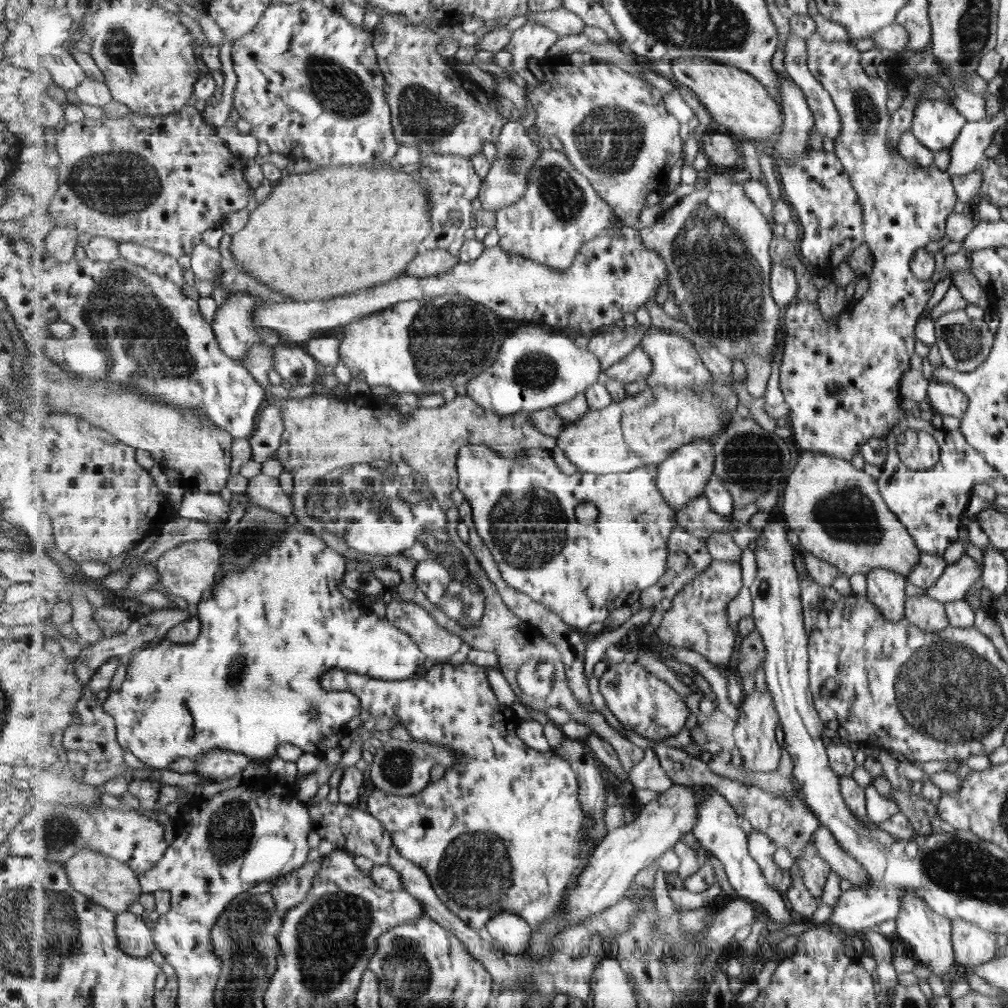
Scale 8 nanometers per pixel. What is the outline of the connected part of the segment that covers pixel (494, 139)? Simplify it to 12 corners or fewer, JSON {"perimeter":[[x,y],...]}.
{"perimeter":[[390,14],[372,30],[395,136],[424,155],[496,147],[497,96],[442,38]]}

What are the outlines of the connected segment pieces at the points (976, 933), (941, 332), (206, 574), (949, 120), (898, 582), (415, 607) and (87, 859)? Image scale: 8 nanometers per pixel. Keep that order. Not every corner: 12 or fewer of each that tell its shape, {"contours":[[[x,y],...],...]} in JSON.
{"contours":[[[953,919],[957,964],[969,970],[997,957],[997,935]],[[965,309],[941,314],[935,338],[942,364],[975,371],[993,336],[981,336]],[[183,542],[161,555],[167,592],[199,604],[218,578],[222,546]],[[921,100],[911,134],[932,153],[966,123],[951,103]],[[883,568],[867,574],[868,598],[885,620],[904,618],[901,574]],[[393,598],[391,623],[408,632],[434,664],[461,652],[464,640],[428,610]],[[91,849],[65,862],[79,892],[116,914],[139,900],[140,875]]]}

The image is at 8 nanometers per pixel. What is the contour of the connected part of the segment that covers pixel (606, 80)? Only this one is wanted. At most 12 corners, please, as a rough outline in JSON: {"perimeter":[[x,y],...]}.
{"perimeter":[[549,61],[540,136],[626,226],[683,156],[664,92],[620,64]]}

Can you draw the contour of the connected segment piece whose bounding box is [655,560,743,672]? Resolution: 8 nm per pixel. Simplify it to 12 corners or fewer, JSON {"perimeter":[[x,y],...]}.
{"perimeter":[[714,560],[663,609],[658,638],[723,672],[740,562]]}

